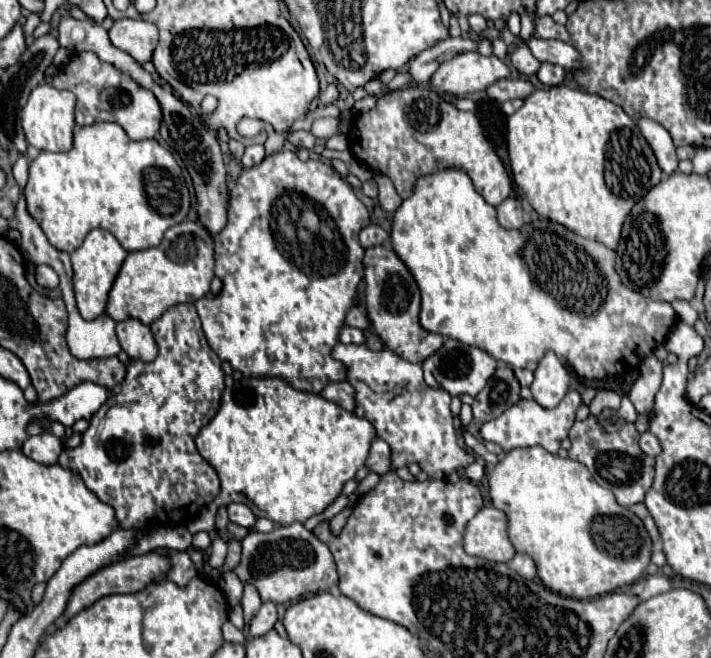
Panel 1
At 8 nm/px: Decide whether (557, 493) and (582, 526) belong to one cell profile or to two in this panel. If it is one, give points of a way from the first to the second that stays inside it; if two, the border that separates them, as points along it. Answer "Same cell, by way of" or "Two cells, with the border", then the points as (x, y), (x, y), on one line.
Same cell, by way of (568, 510)

